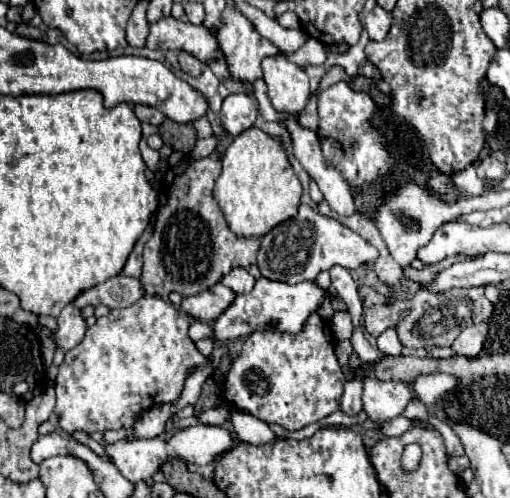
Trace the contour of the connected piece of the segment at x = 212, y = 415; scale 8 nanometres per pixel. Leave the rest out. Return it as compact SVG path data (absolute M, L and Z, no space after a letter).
M219 405L219 407L197 413L197 419L199 419L199 423L207 423L207 425L223 425L225 421L231 419L231 411L223 405Z

